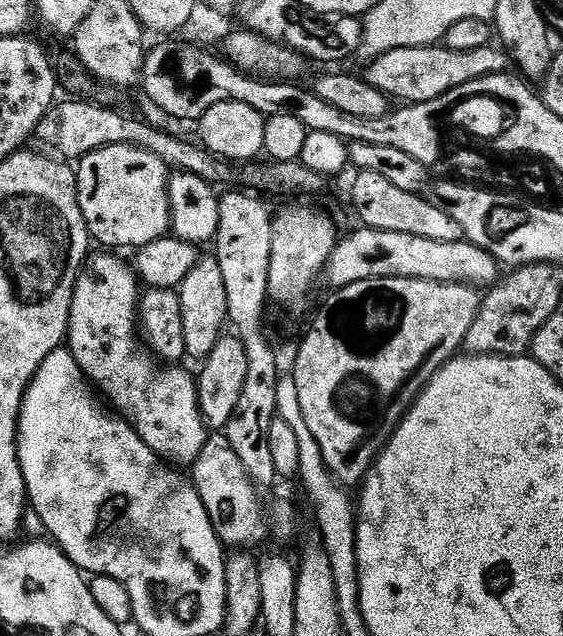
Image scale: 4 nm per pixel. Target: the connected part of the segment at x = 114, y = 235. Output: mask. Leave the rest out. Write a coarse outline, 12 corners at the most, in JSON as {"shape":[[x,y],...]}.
{"shape":[[107,145],[76,167],[81,222],[103,248],[170,231],[165,161]]}

